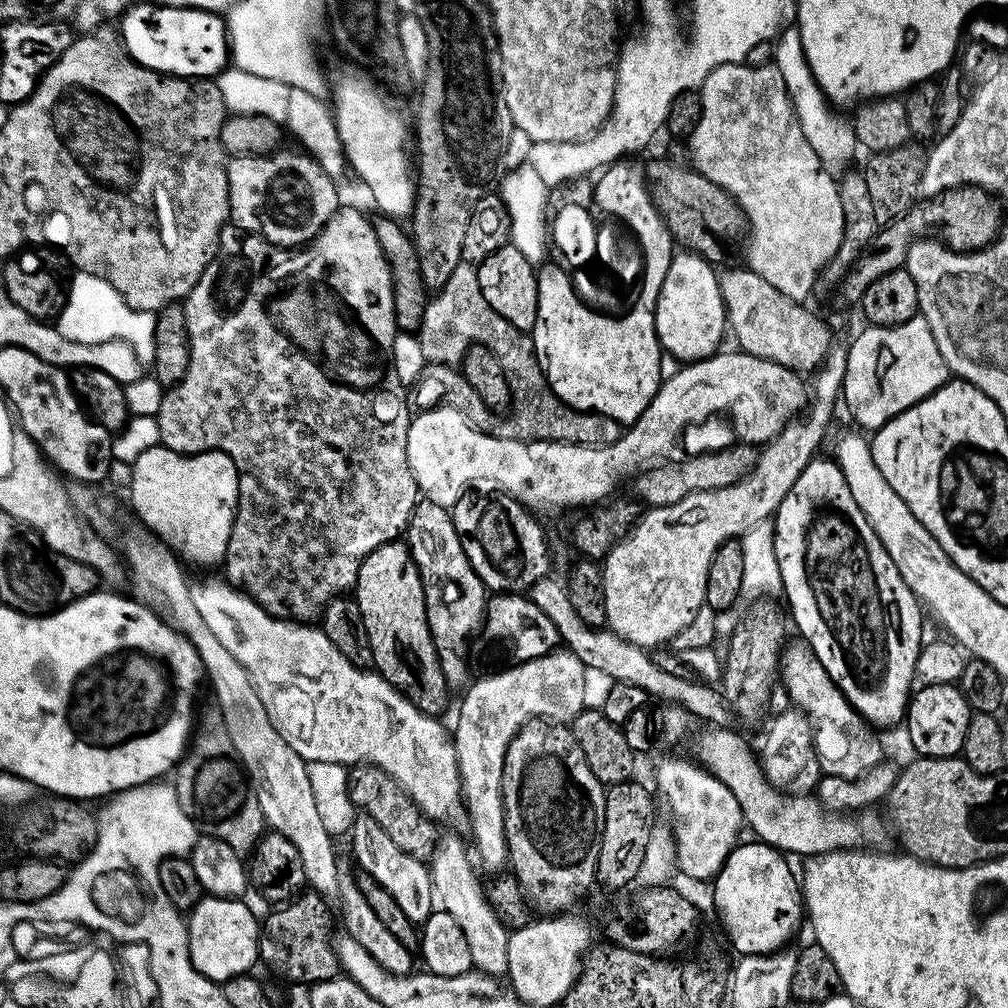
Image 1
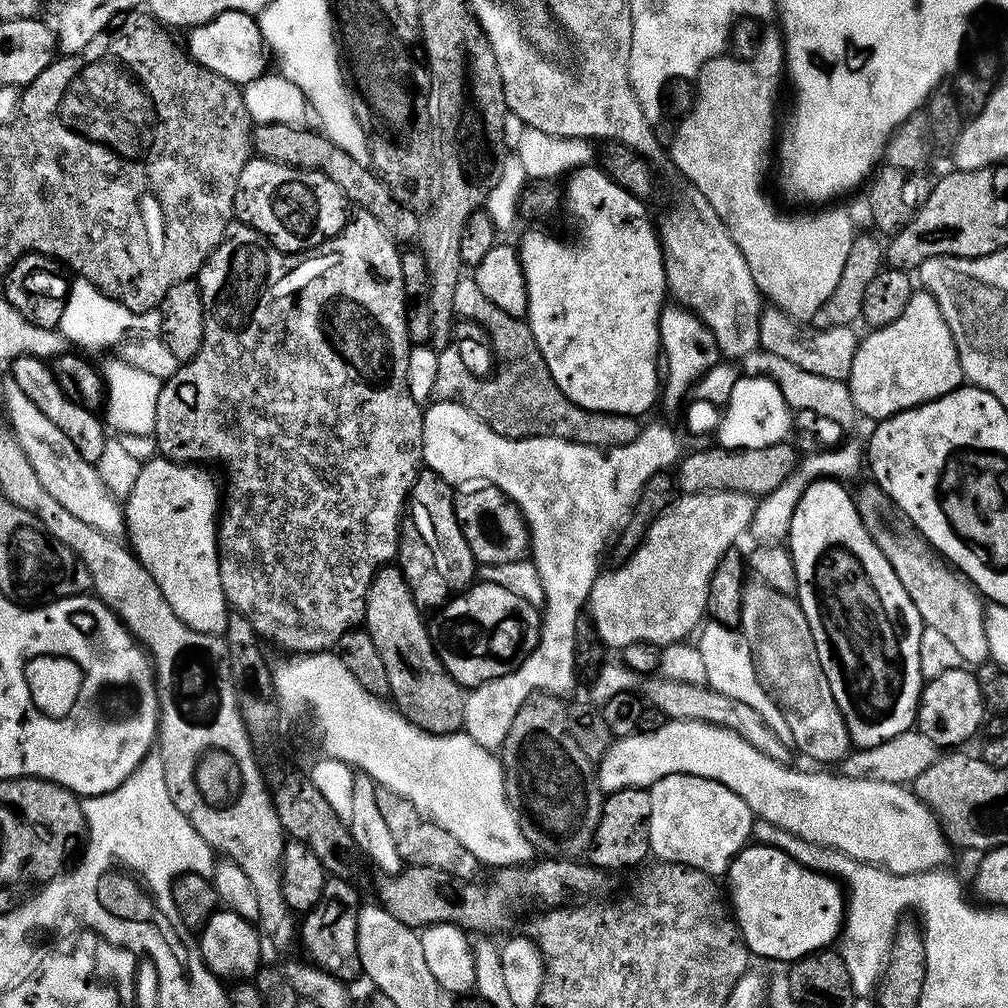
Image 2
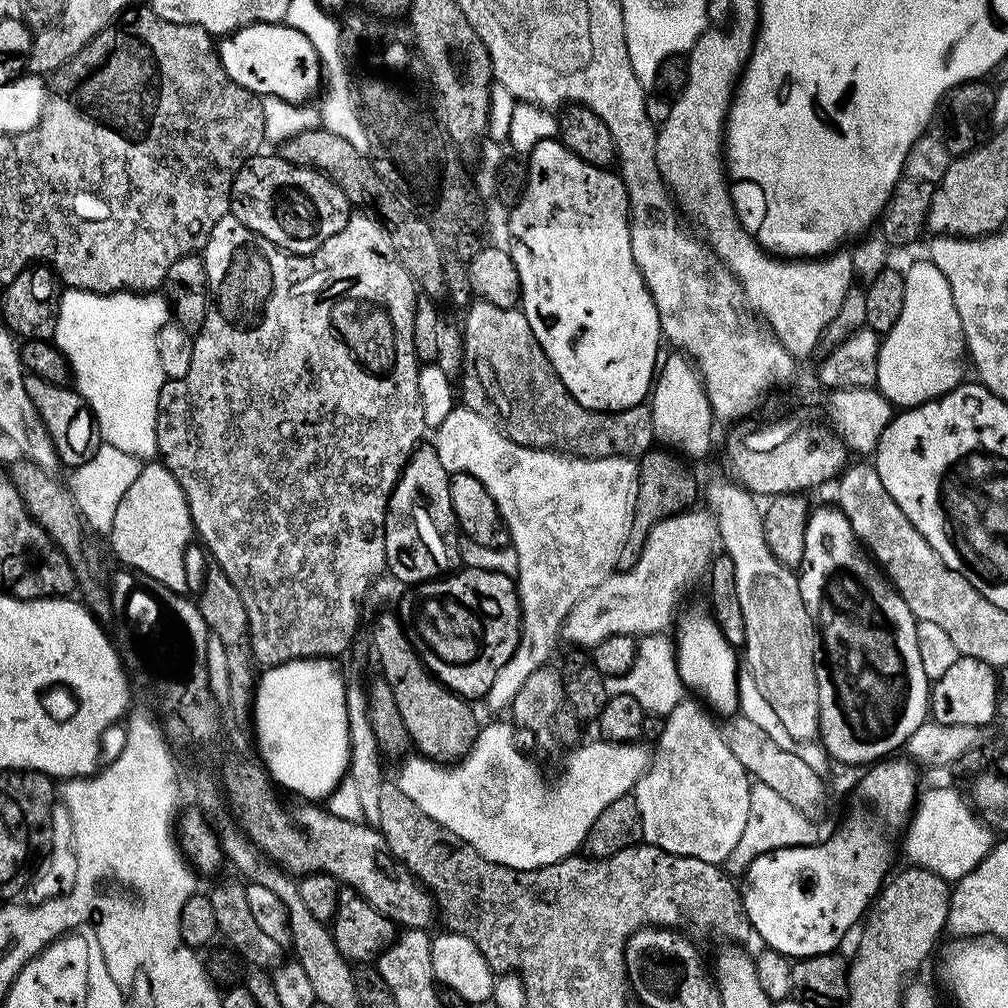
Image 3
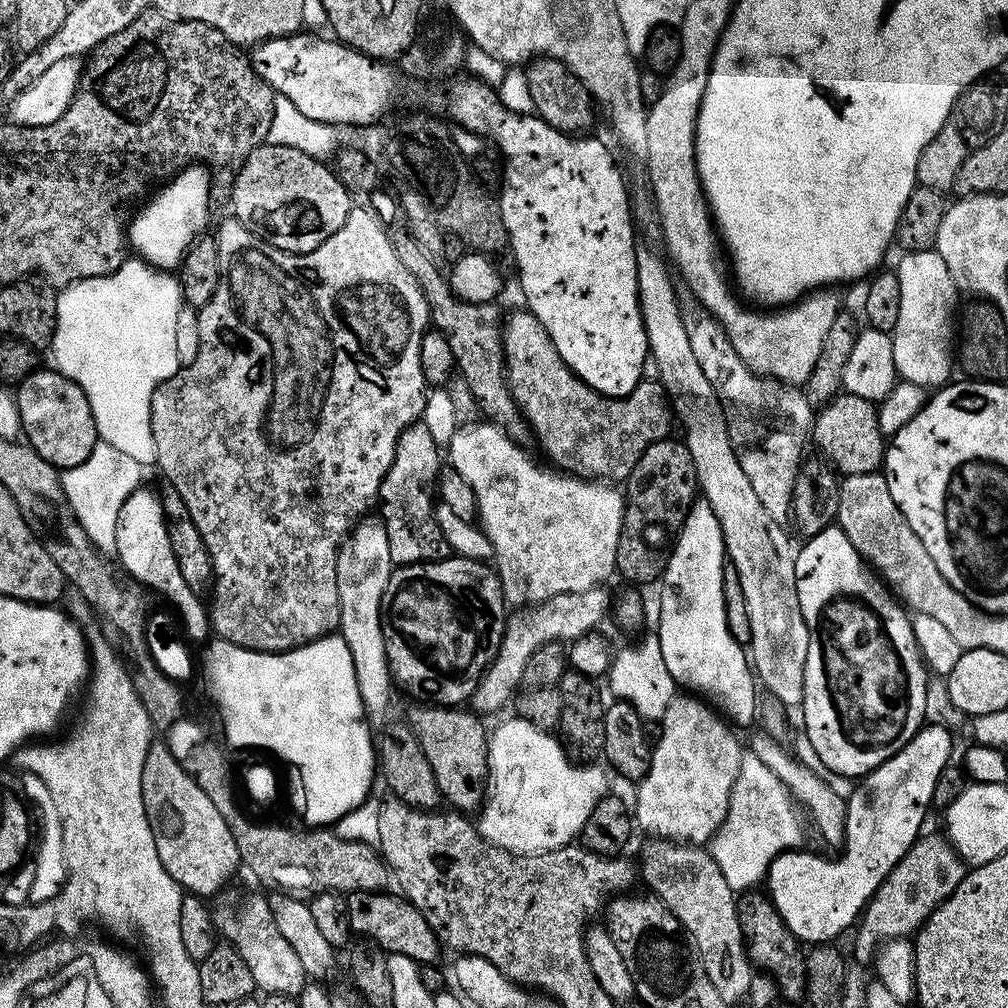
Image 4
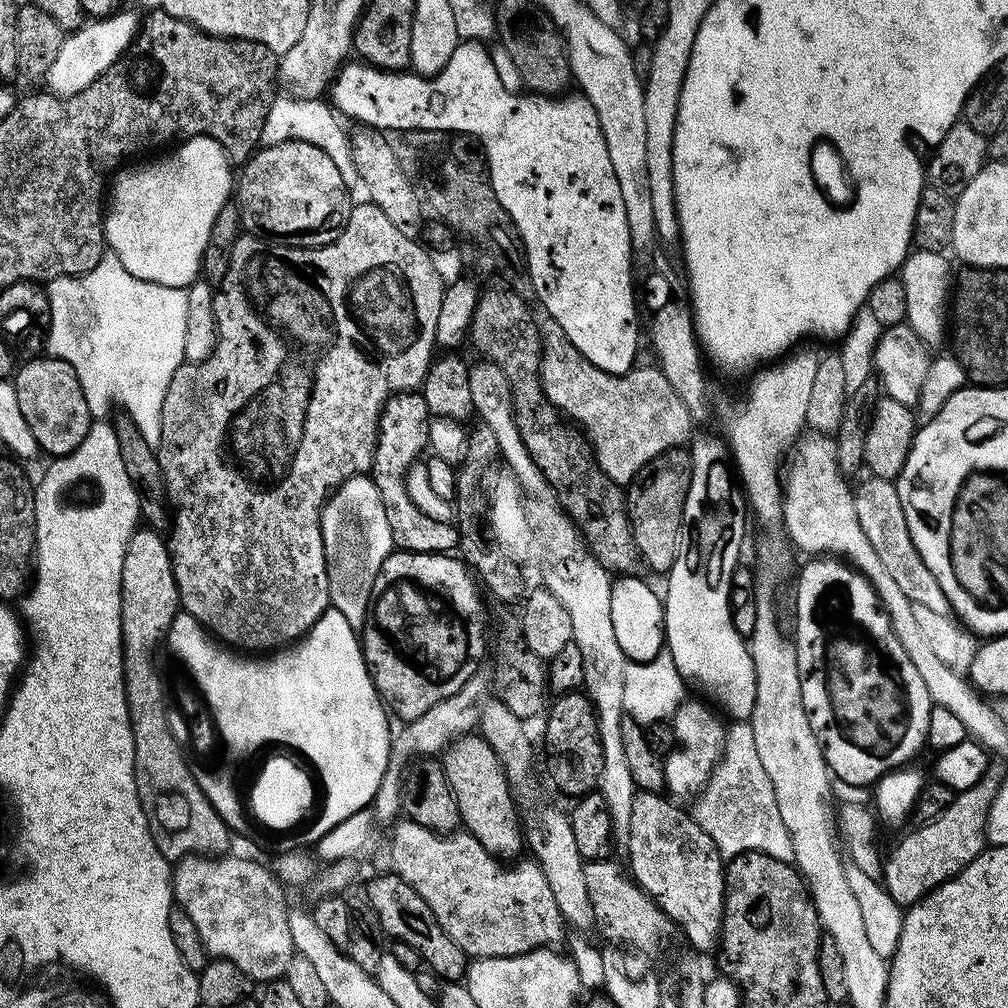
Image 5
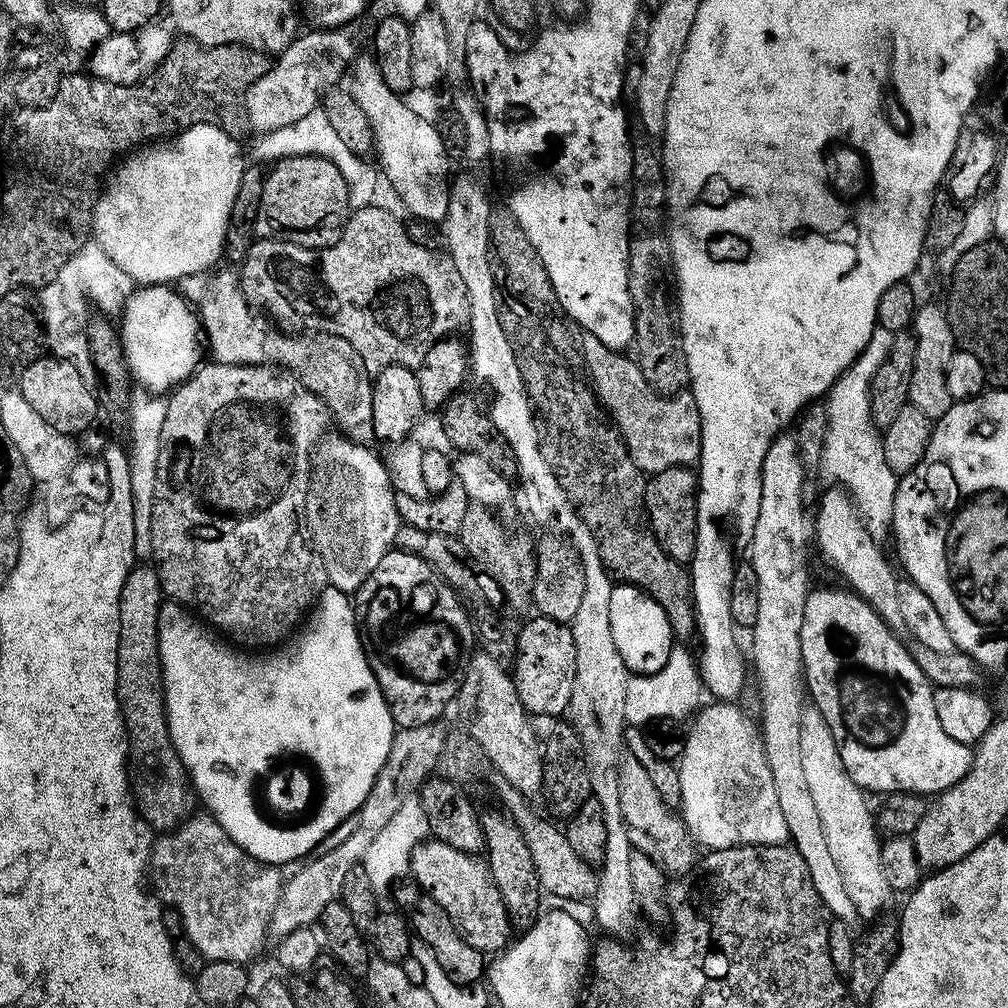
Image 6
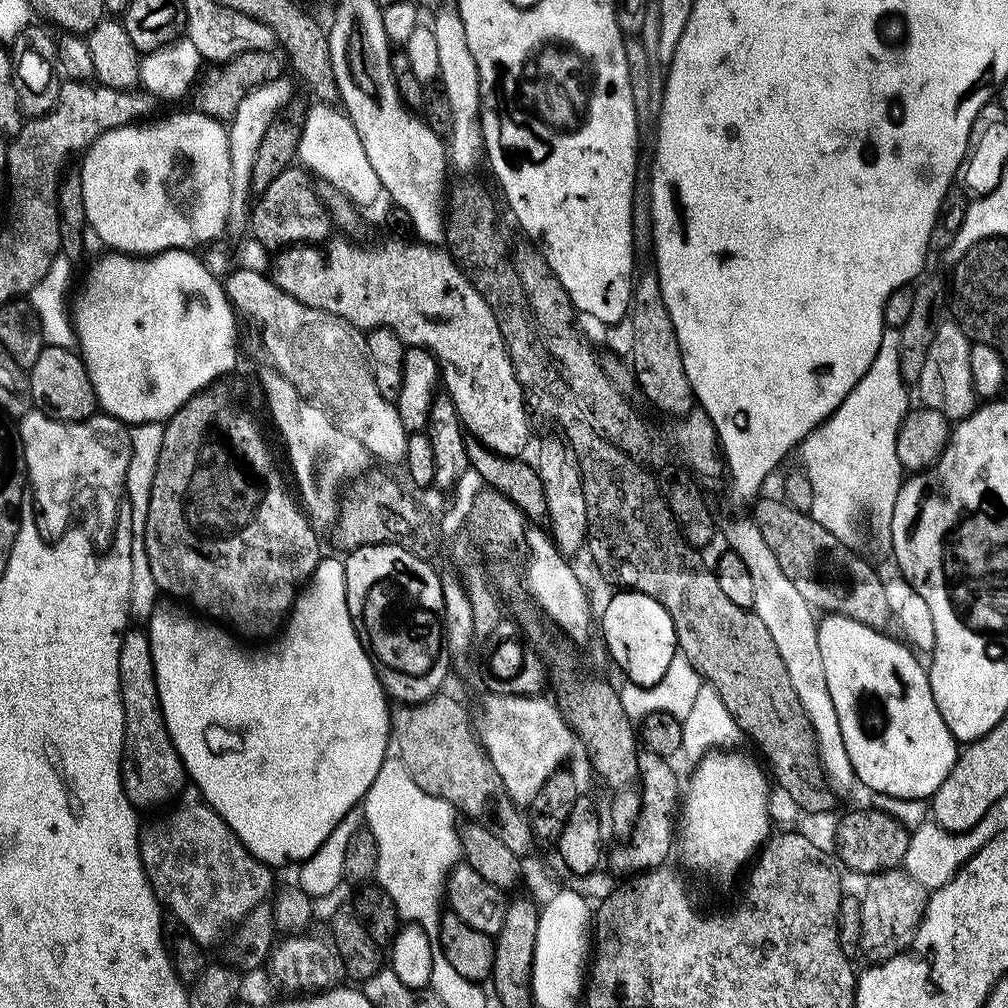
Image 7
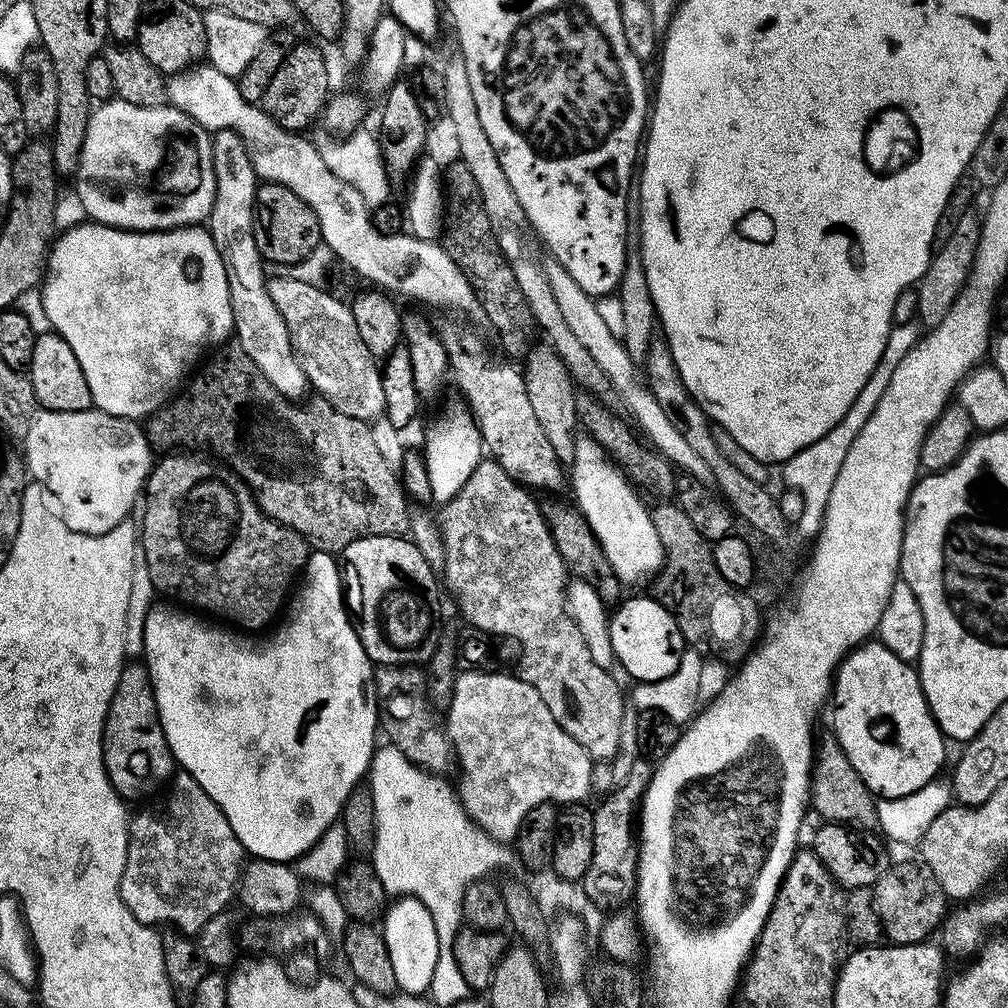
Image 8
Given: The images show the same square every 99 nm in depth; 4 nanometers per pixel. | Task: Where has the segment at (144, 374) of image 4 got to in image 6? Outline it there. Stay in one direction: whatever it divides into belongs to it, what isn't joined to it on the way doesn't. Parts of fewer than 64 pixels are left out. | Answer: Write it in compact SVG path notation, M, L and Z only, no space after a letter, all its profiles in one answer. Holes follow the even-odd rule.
M95 237L84 240L82 247L67 260L50 283L39 291L40 308L45 322L47 349L58 357L76 366L86 381L93 381L93 366L88 352L86 336L83 334L90 313L88 300L92 300L99 311L117 313L134 290L134 281L110 261Z

